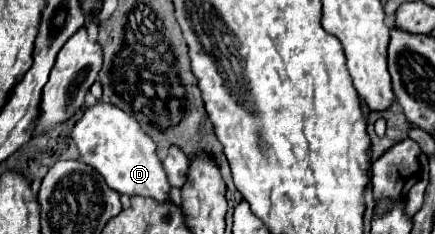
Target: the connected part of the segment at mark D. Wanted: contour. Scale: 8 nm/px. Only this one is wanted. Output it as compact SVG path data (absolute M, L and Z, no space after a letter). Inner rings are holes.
M98 101L84 109L82 117L74 123L72 139L80 151L80 159L94 167L108 183L108 187L126 195L142 195L164 201L170 193L170 185L162 163L156 155L154 141L124 113L112 103Z

